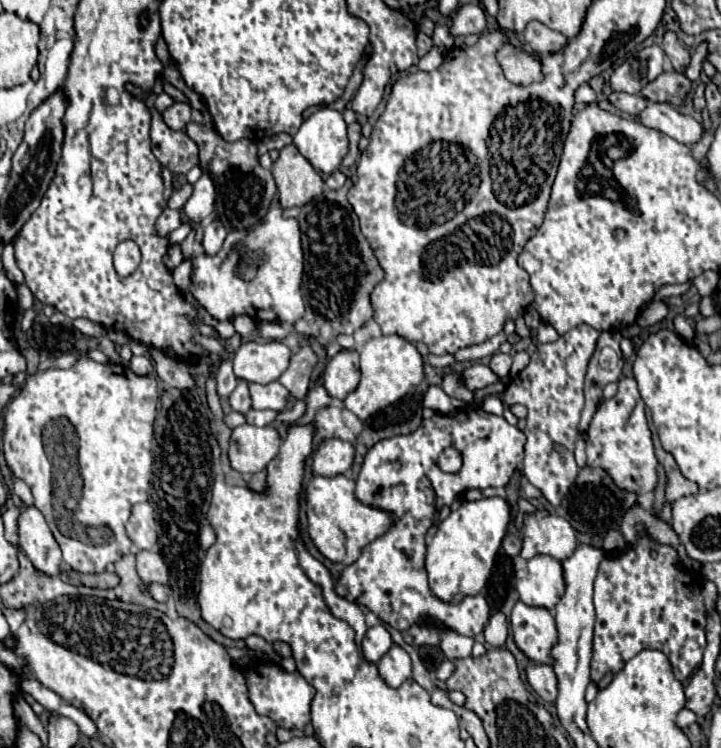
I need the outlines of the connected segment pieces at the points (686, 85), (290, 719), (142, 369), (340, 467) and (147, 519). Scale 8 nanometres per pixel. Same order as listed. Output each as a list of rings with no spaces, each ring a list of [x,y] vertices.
[[[674,70],[662,72],[656,80],[648,82],[648,86],[642,88],[642,94],[650,102],[670,102],[674,106],[682,104],[688,92],[690,92],[690,80]]]
[[[262,662],[260,666],[254,664],[252,670],[246,670],[246,686],[248,686],[250,702],[254,704],[258,714],[270,716],[282,728],[302,730],[308,724],[310,720],[308,704],[312,702],[314,690],[312,690],[312,684],[308,684],[298,670],[290,674],[282,666],[276,666],[272,662]]]
[[[132,356],[130,370],[134,374],[140,374],[140,376],[150,376],[154,372],[154,366],[152,366],[150,358],[146,358],[146,356]]]
[[[338,438],[324,440],[312,458],[314,458],[312,468],[316,474],[326,476],[326,478],[340,476],[340,474],[348,472],[352,466],[354,446],[350,442],[338,440]]]
[[[148,502],[136,504],[132,508],[130,520],[126,524],[126,532],[130,540],[140,550],[150,550],[156,546],[156,522],[154,522],[154,510]]]

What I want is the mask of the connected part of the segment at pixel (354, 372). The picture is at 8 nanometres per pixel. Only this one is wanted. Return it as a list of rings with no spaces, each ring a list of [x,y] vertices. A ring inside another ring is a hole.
[[[342,348],[326,366],[324,386],[332,398],[344,400],[346,394],[352,392],[358,382],[360,382],[358,352],[354,348]]]

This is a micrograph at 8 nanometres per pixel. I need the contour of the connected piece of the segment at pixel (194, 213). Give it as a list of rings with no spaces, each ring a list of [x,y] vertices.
[[[202,174],[200,180],[196,184],[192,184],[194,192],[192,196],[188,198],[188,202],[182,206],[182,214],[192,222],[192,224],[198,224],[202,222],[204,218],[212,216],[214,212],[214,184],[212,184],[212,178],[210,174]]]

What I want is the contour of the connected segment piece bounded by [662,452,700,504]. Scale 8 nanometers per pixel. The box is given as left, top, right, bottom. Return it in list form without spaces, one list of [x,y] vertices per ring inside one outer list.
[[[666,452],[664,460],[662,460],[662,466],[666,470],[666,476],[668,476],[668,486],[666,486],[666,502],[672,504],[674,500],[682,498],[682,496],[688,496],[688,494],[696,494],[700,488],[696,482],[690,482],[688,478],[682,476],[682,472],[678,470],[672,454]]]

